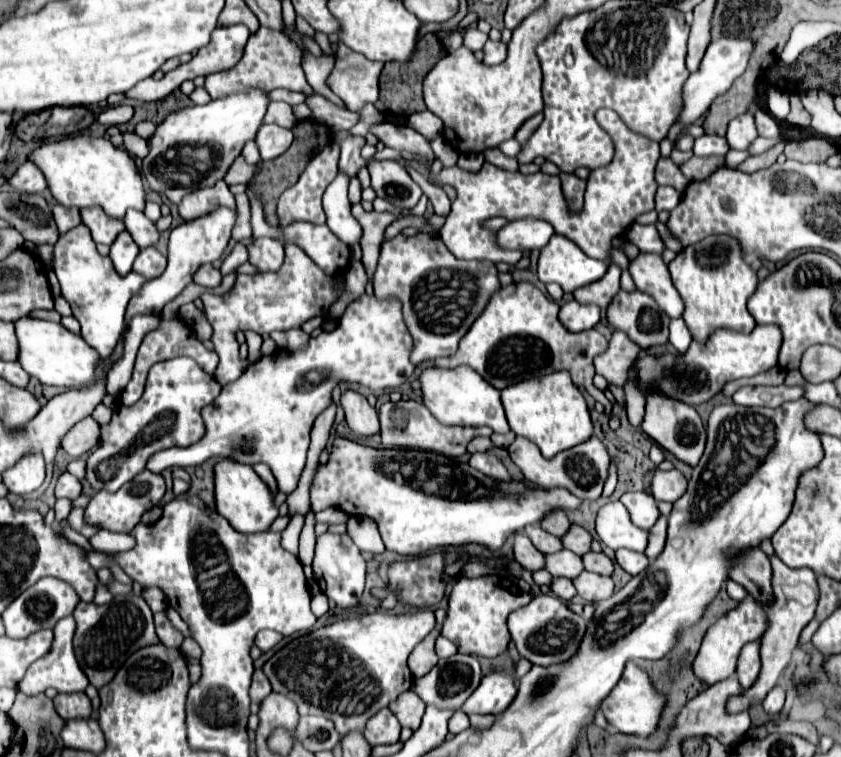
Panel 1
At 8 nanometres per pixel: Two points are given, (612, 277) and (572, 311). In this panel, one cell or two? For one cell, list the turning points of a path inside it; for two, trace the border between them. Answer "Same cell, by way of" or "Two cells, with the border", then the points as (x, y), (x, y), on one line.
Two cells, with the border (575, 299), (578, 302), (581, 302), (582, 304), (597, 304), (601, 308), (601, 311), (604, 312)

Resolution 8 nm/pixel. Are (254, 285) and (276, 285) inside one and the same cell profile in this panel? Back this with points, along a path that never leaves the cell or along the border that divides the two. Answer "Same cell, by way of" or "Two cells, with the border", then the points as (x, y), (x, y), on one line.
Same cell, by way of (265, 284)

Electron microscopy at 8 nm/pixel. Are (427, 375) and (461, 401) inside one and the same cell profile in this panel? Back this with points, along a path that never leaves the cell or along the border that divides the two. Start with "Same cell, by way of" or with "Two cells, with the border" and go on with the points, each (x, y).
Same cell, by way of (444, 386)

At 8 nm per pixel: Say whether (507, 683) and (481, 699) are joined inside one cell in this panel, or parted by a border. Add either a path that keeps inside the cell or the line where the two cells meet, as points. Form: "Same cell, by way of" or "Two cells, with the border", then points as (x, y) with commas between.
Same cell, by way of (490, 681)

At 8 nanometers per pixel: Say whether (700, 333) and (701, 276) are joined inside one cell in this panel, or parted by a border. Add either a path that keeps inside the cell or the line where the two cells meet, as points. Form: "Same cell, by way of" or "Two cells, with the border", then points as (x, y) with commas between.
Same cell, by way of (692, 305)

